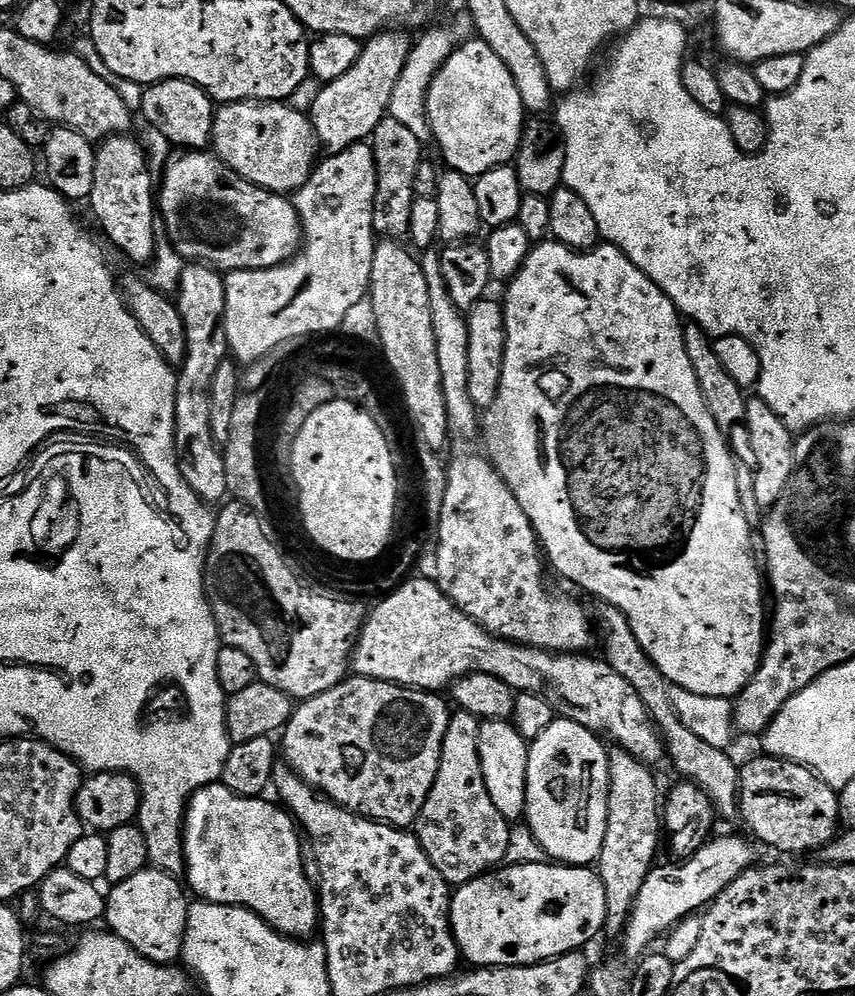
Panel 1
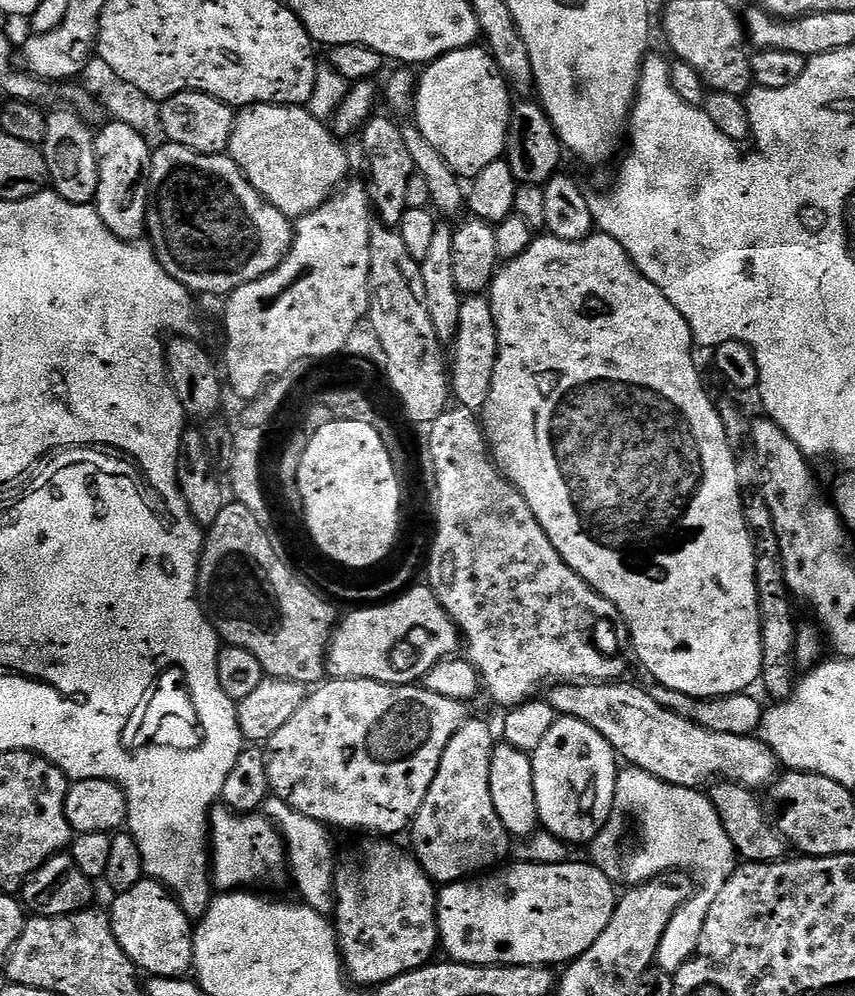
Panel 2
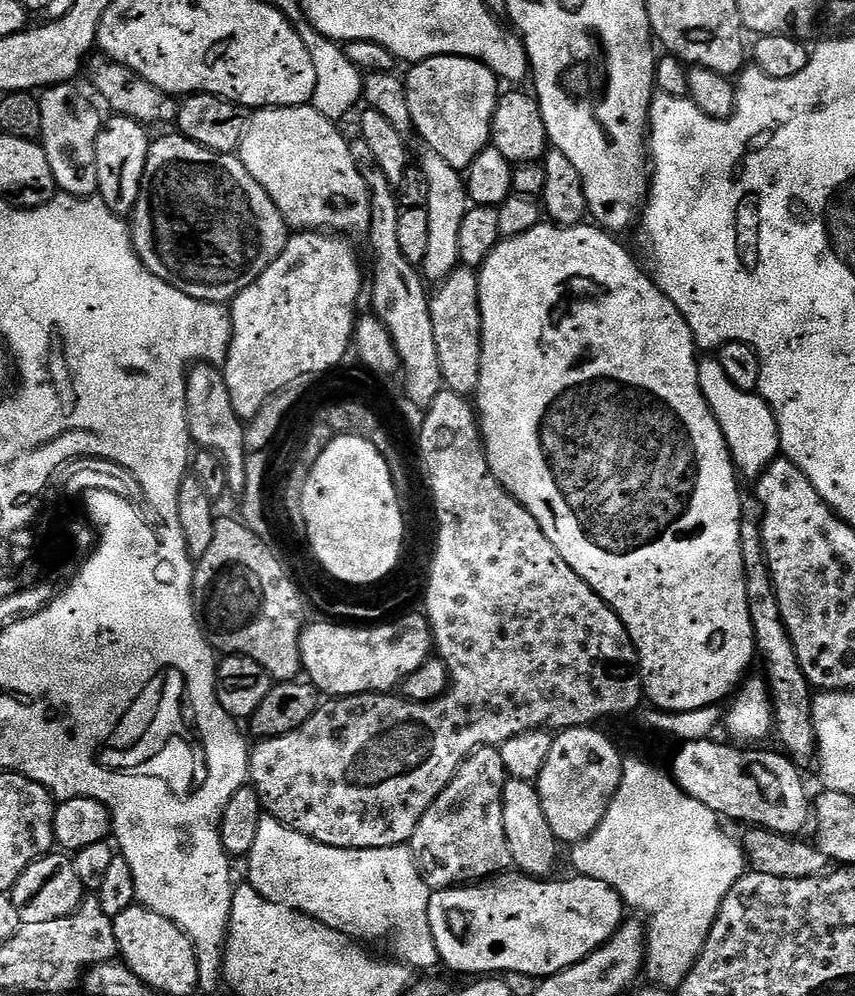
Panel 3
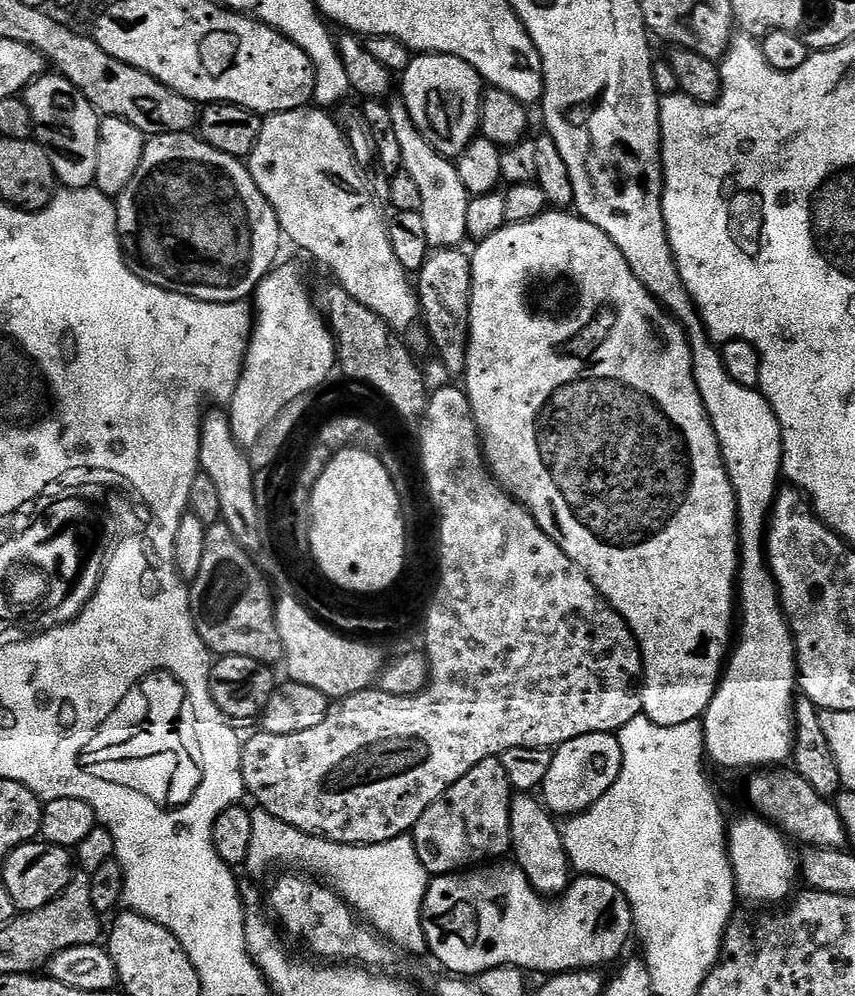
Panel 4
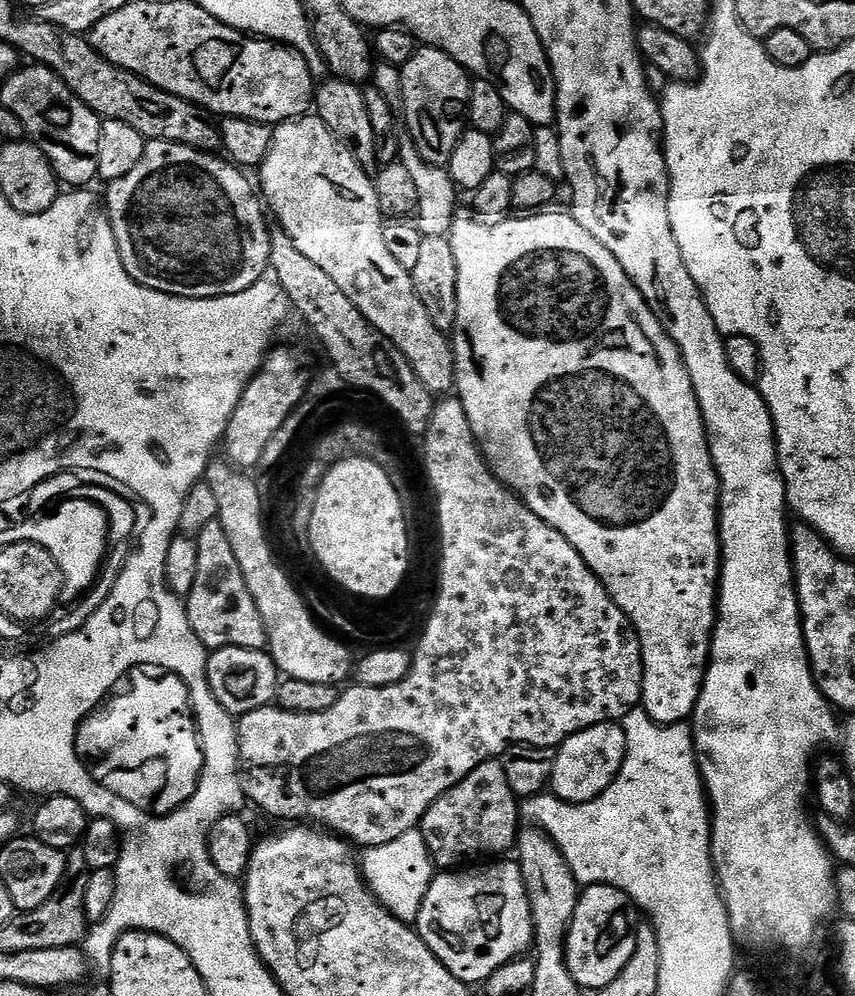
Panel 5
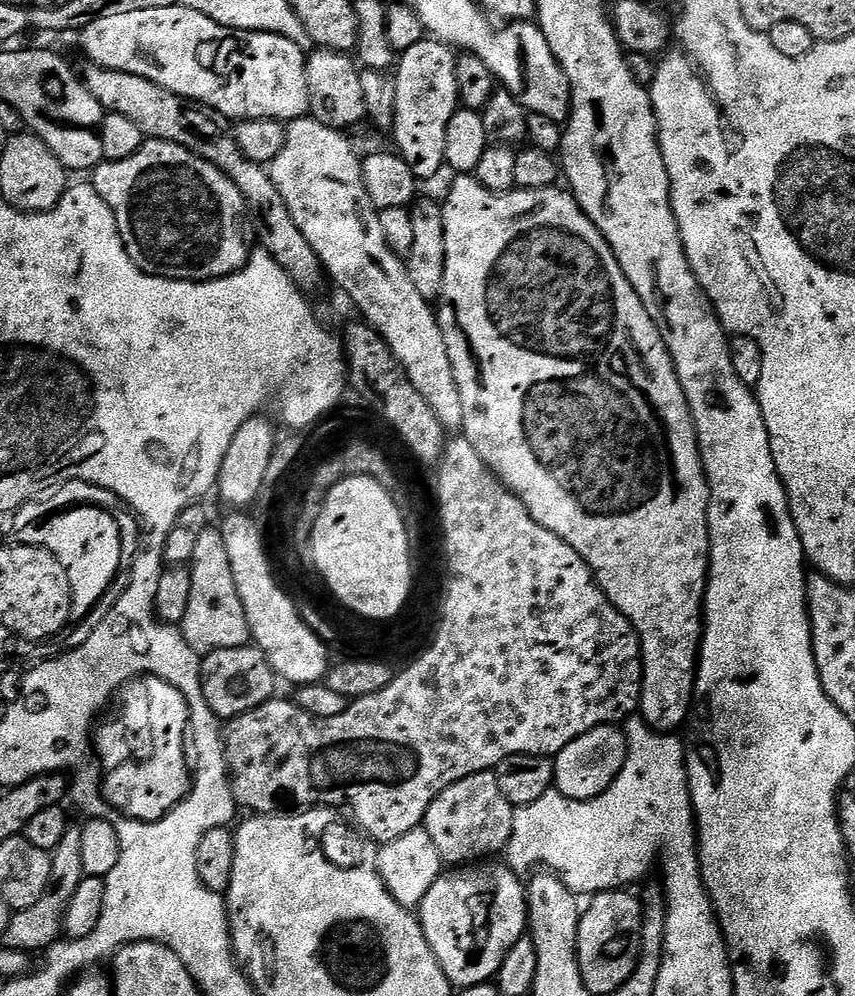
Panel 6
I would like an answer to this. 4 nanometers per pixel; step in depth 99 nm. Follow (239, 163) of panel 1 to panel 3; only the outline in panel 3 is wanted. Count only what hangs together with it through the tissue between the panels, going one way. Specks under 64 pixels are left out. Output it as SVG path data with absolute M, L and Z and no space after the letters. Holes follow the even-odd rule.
M301 106L298 108L262 108L248 121L248 129L240 143L238 155L241 162L246 166L248 173L254 178L254 182L258 182L258 186L262 186L262 190L266 190L266 194L270 194L274 206L278 206L278 210L282 214L282 218L289 229L323 230L328 234L348 234L344 232L367 233L368 227L370 226L370 198L368 197L367 186L361 175L358 174L358 166L355 165L354 158L351 157L352 144L350 140L347 140L335 128L336 126L333 121L326 119L322 114L318 114L318 110L311 106Z

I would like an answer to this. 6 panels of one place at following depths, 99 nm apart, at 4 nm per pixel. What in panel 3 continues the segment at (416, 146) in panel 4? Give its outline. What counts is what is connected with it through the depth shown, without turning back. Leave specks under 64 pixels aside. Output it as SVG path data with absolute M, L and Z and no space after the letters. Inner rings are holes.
M428 150L425 153L420 160L421 170L419 171L422 173L426 189L422 207L428 211L430 218L430 239L426 242L426 258L422 265L422 276L425 281L439 282L445 280L451 272L455 272L460 264L458 234L462 230L462 218L466 218L470 201L465 177L437 152Z

